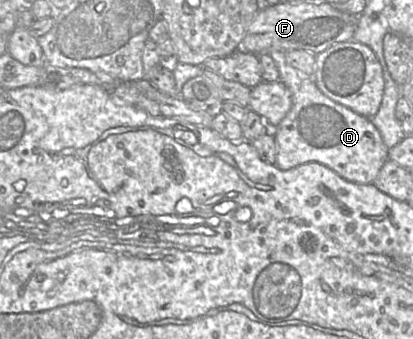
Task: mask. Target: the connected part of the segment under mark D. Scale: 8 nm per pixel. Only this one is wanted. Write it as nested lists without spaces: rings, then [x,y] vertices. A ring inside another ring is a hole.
[[[273,50],[270,56],[276,63],[282,81],[291,93],[292,105],[289,112],[272,128],[276,142],[276,161],[281,170],[317,163],[342,178],[360,184],[371,184],[389,159],[389,149],[379,130],[367,117],[355,113],[326,95],[316,86],[313,79],[301,74],[286,59],[286,52]]]

